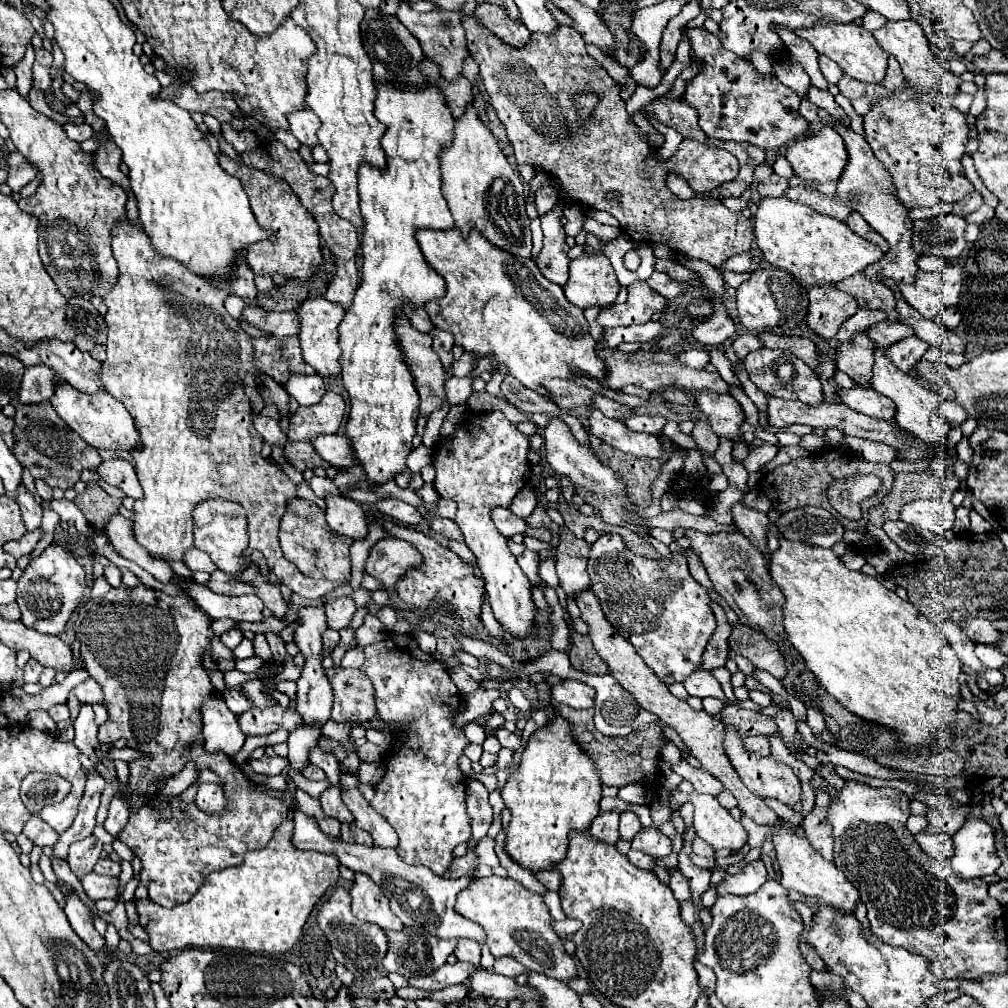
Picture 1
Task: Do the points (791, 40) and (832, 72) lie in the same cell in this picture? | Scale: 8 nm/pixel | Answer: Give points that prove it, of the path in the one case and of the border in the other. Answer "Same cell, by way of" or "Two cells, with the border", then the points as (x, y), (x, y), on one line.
Two cells, with the border (819, 54), (817, 58), (819, 68), (821, 74), (824, 75), (825, 80), (828, 80), (829, 84)

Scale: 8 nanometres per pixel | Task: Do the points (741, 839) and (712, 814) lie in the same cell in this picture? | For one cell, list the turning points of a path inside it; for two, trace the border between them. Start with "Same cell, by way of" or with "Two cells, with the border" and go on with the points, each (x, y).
Same cell, by way of (727, 830)

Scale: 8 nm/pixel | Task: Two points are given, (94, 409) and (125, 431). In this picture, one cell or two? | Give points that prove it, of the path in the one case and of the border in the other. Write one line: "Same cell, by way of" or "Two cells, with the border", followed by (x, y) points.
Same cell, by way of (106, 417)

